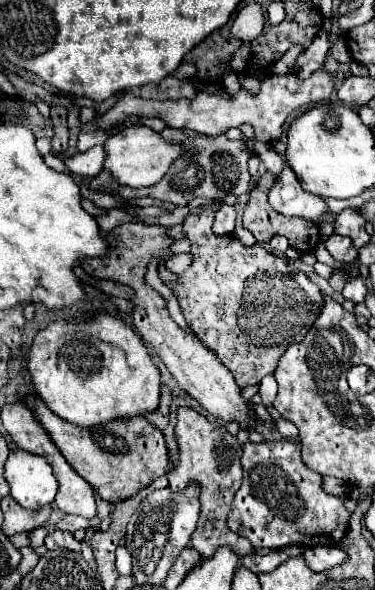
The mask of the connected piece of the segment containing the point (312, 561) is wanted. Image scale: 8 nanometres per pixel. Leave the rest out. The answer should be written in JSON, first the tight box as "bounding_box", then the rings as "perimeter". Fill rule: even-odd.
{"bounding_box":[303,545,347,571],"perimeter":[[[313,545],[313,547],[305,549],[303,559],[309,565],[309,569],[325,571],[337,563],[343,563],[347,559],[347,555],[335,545],[329,545],[329,547],[327,545]]]}

